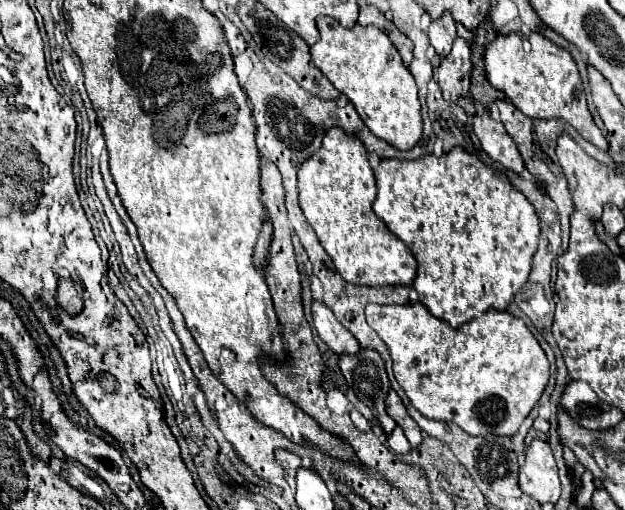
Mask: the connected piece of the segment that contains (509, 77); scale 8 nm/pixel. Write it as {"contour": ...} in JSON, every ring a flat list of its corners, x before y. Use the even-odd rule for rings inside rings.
{"contour":[[517,32,503,36,499,34,485,52,485,74,493,88,507,94,507,98,531,118,561,118,571,122,571,126,601,152,609,154,609,144,601,130,595,126,591,112,587,108,585,94,581,94,583,84,571,54,538,32,531,32,527,38]]}

